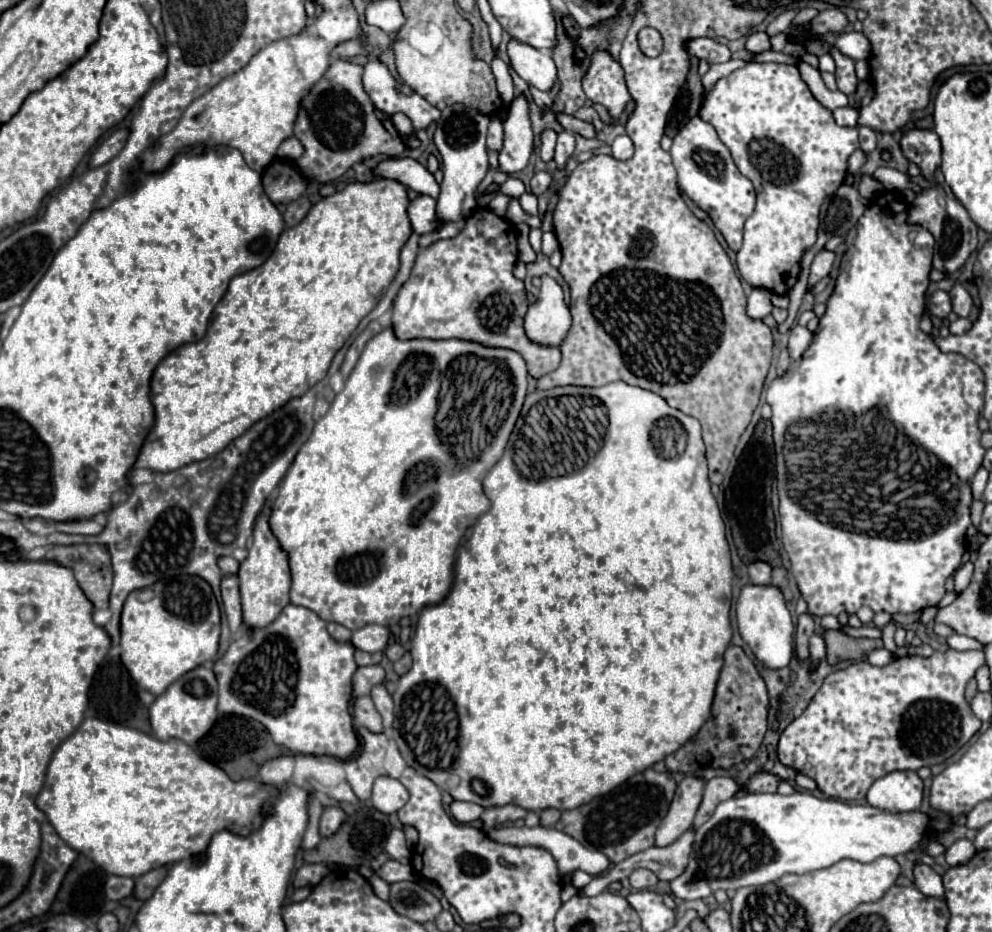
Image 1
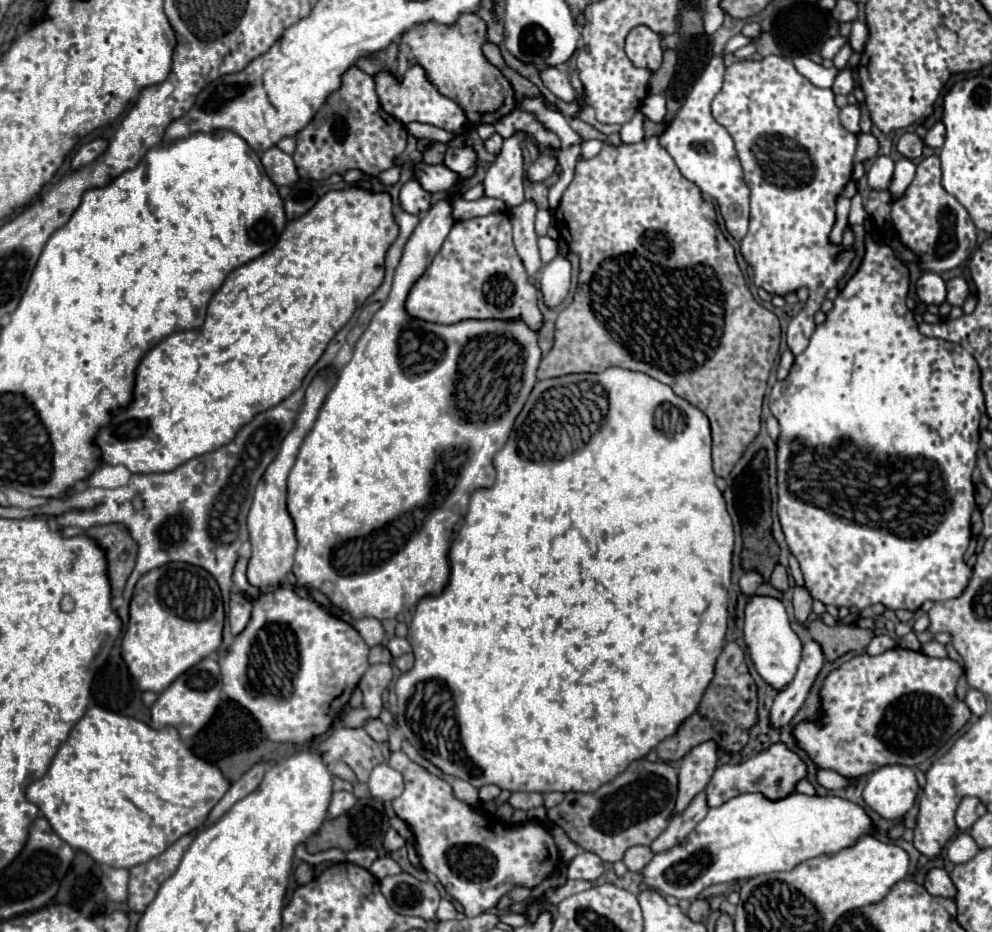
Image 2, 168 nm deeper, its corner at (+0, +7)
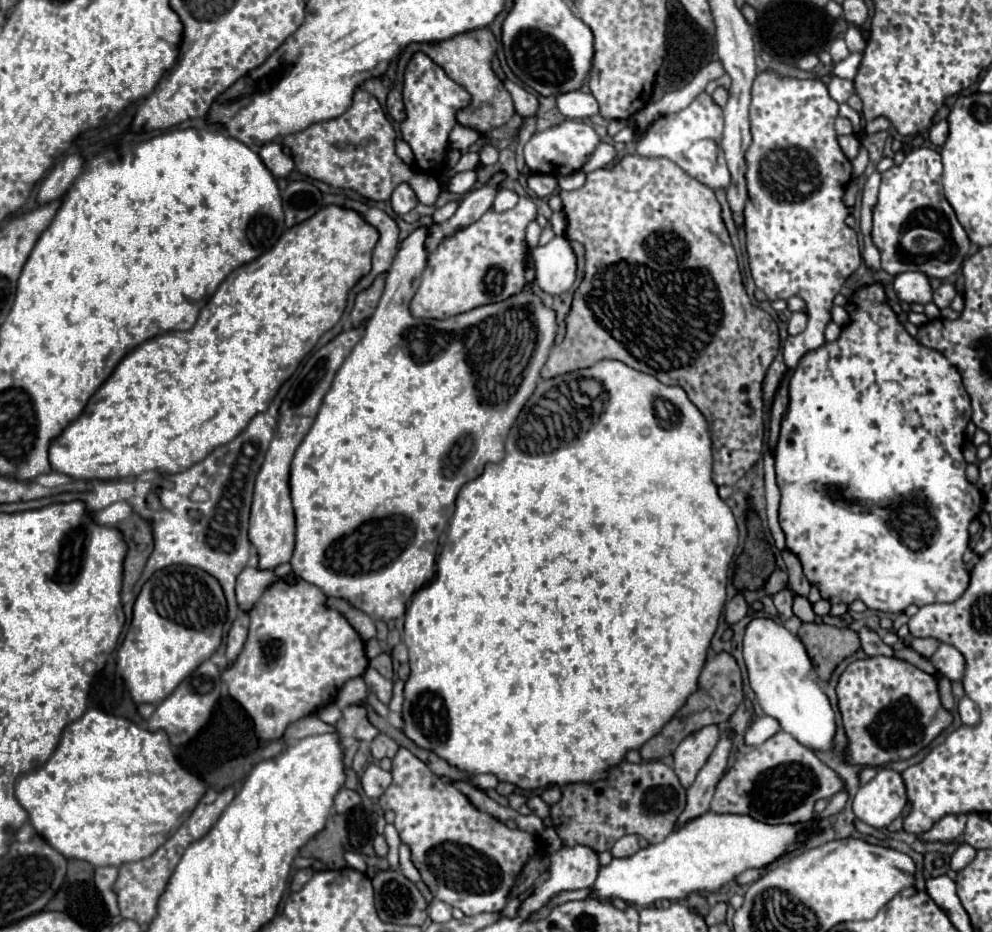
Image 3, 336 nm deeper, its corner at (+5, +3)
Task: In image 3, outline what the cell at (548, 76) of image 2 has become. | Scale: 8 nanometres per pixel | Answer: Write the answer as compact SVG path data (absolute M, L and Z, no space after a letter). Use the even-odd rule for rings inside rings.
M568 91L556 97L558 109L568 119L588 119L598 113L598 103L592 93L582 91Z

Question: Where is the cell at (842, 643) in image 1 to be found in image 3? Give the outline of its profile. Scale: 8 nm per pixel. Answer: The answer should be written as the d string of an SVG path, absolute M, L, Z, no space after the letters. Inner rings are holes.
M802 623L798 637L804 643L814 675L826 683L836 665L860 649L860 637L852 629L838 629L824 623Z

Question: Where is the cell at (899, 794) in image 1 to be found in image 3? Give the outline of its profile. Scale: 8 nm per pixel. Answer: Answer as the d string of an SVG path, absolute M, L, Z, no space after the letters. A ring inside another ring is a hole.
M878 769L876 777L858 789L854 797L854 813L860 821L882 829L902 813L906 801L902 775L892 769Z

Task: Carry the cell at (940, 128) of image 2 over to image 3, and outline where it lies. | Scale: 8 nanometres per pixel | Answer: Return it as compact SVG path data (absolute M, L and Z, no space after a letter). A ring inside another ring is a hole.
M940 121L940 123L932 125L932 129L930 129L930 141L936 147L940 147L946 141L946 135L948 135L948 123L946 121Z

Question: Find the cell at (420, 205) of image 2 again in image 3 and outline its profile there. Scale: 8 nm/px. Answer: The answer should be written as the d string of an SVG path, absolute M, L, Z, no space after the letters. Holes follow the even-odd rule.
M400 183L400 185L394 189L390 203L392 203L394 213L402 217L402 215L410 213L410 211L418 205L418 197L416 197L414 189L412 189L408 183Z

